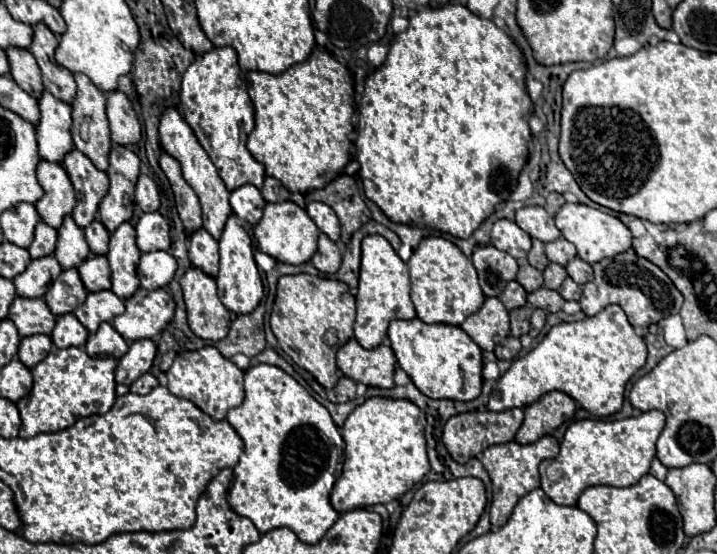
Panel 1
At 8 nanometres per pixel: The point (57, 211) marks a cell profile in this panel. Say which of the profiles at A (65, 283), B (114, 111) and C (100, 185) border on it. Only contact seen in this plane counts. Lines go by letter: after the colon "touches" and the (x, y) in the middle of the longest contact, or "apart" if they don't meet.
A: apart
B: apart
C: touches (72, 186)

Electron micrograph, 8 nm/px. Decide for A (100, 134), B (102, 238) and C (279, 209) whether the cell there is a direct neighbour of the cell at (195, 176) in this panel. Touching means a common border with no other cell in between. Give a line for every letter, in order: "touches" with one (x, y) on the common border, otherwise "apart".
A: apart
B: apart
C: apart

